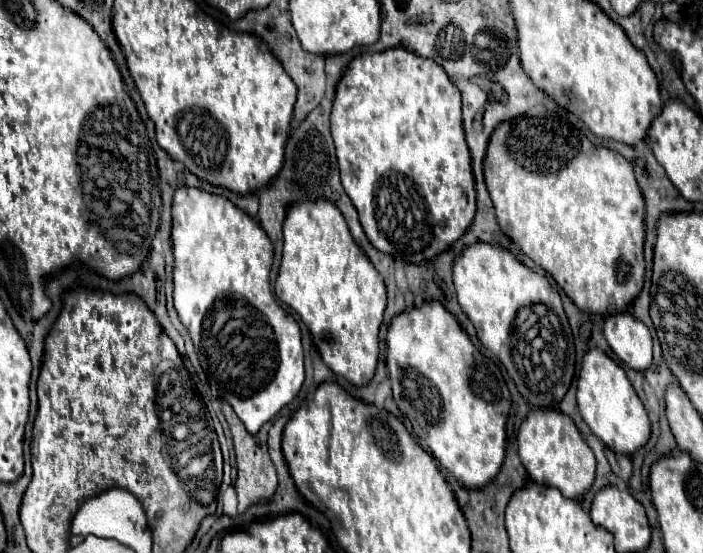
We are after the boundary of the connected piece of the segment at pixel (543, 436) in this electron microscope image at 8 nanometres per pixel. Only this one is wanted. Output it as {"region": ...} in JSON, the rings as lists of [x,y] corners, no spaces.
{"region":[[[532,409],[518,431],[518,453],[530,479],[544,487],[556,487],[568,499],[580,499],[596,479],[596,457],[578,433],[574,421],[558,411]]]}

